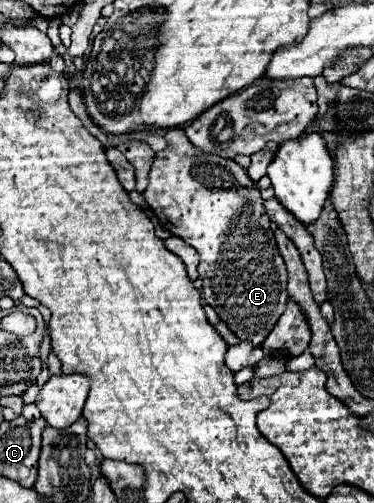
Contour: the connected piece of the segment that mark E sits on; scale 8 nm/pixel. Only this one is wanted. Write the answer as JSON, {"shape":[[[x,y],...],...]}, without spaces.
{"shape":[[[182,128],[162,130],[168,146],[156,152],[152,160],[152,170],[148,174],[148,188],[142,192],[146,204],[154,210],[160,224],[174,236],[182,238],[200,254],[198,274],[202,280],[202,296],[210,304],[222,322],[240,338],[250,340],[260,346],[272,326],[284,312],[288,292],[286,292],[286,266],[278,252],[274,232],[270,228],[268,214],[264,210],[264,200],[260,188],[248,176],[248,172],[234,160],[220,158],[218,154],[204,154],[196,150]]]}

